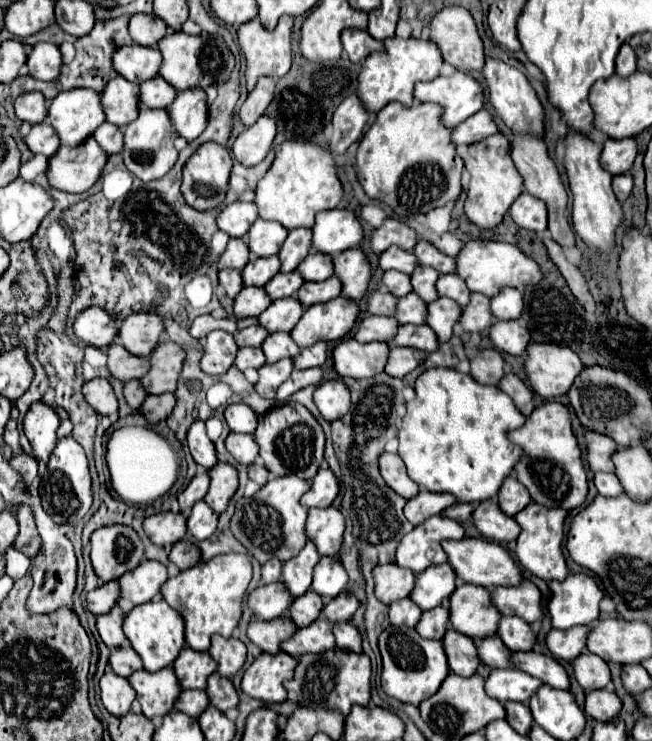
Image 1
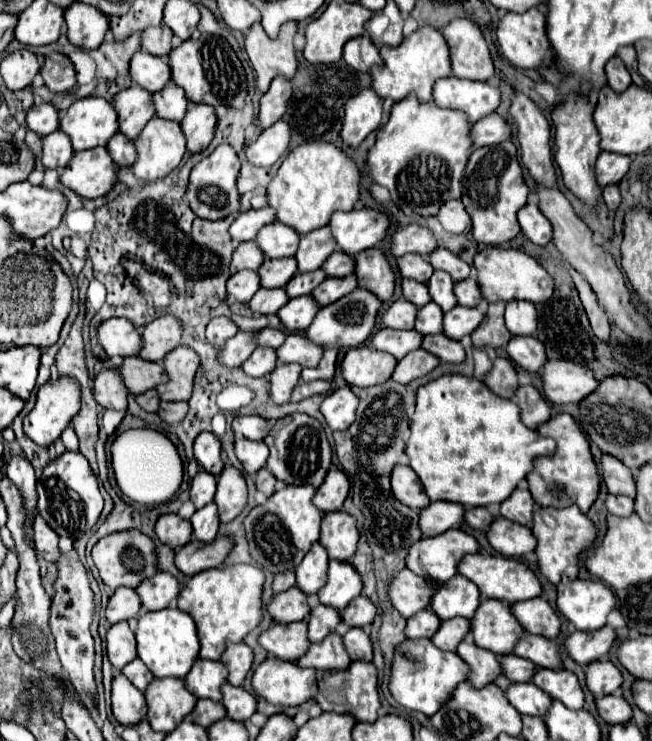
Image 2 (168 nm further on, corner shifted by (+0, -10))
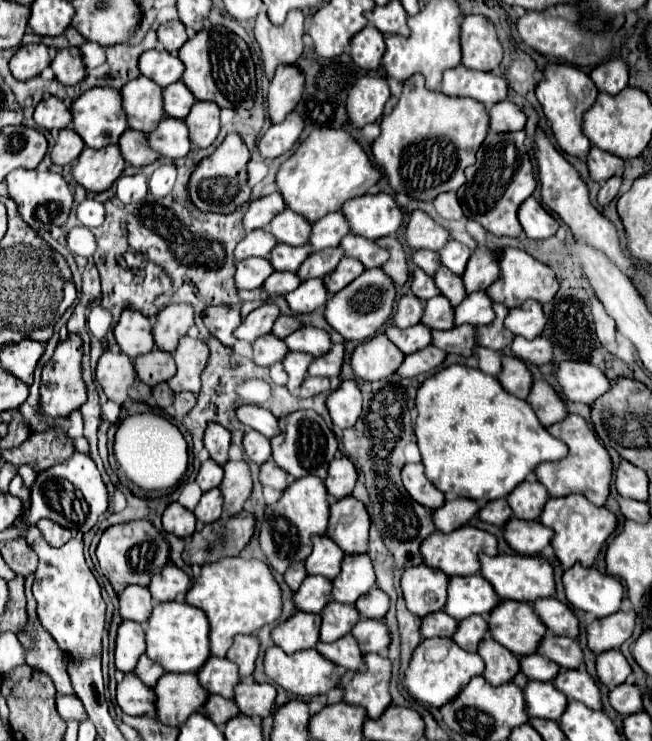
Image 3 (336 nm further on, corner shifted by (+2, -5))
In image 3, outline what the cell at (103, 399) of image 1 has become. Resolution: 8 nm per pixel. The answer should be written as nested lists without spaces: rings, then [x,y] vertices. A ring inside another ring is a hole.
[[[106,350],[96,366],[96,382],[102,386],[108,400],[124,404],[128,398],[128,386],[134,382],[136,372],[132,360],[126,354],[112,354]]]

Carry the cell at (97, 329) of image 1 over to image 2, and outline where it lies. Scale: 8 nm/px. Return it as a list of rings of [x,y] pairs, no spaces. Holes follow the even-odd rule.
[[[108,319],[98,327],[98,339],[108,357],[138,355],[142,345],[140,331],[128,319]]]

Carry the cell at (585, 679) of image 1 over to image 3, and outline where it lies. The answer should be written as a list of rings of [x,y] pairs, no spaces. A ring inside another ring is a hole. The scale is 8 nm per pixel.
[[[608,650],[608,652],[602,652],[598,658],[596,658],[596,674],[598,674],[598,680],[608,688],[616,688],[620,686],[628,674],[630,674],[630,666],[626,662],[626,658],[622,656],[620,650]]]

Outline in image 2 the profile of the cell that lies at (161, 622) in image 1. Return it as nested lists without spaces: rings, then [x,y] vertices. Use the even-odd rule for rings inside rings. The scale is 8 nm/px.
[[[162,609],[154,613],[144,613],[138,619],[136,629],[138,657],[154,673],[154,677],[186,677],[198,659],[200,641],[194,619],[180,609]]]

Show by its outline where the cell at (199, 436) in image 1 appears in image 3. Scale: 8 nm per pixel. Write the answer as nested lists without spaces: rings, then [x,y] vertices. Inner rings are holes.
[[[210,424],[204,432],[204,448],[210,452],[210,458],[220,466],[228,460],[228,446],[230,446],[230,432],[220,424]]]

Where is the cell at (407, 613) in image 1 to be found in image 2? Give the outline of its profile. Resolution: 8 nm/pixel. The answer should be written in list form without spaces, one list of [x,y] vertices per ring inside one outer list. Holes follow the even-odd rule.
[[[424,609],[408,619],[406,635],[408,635],[408,639],[422,639],[422,637],[430,639],[438,631],[438,627],[440,627],[438,615],[434,611]]]

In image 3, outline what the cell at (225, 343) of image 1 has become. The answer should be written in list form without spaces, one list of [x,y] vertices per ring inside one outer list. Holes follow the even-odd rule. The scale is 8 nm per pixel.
[[[262,304],[260,308],[256,308],[254,312],[250,312],[242,324],[234,330],[234,336],[238,340],[246,340],[246,342],[254,342],[256,338],[268,334],[272,330],[274,320],[278,318],[278,306],[274,304]]]

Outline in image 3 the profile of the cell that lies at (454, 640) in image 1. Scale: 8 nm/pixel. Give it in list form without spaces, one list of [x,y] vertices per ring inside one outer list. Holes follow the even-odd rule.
[[[492,638],[482,640],[482,646],[478,646],[478,654],[482,656],[482,660],[486,664],[482,676],[492,686],[500,686],[500,684],[510,682],[514,678],[514,674],[520,670],[516,656]]]

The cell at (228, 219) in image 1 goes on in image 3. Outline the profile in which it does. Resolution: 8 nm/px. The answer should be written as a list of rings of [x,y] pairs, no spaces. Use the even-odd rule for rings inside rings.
[[[278,192],[270,194],[270,196],[264,196],[264,198],[258,198],[254,202],[250,202],[246,214],[244,214],[244,220],[242,220],[242,226],[246,232],[252,232],[256,228],[266,228],[270,224],[270,220],[282,212],[286,208],[282,196]]]

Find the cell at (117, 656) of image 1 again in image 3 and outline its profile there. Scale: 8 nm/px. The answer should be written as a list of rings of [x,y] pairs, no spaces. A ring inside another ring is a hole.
[[[142,654],[140,660],[138,660],[138,664],[136,664],[136,668],[134,668],[134,674],[136,674],[146,686],[152,688],[152,686],[156,684],[156,680],[164,674],[164,670],[162,670],[160,664],[152,662],[146,654]]]

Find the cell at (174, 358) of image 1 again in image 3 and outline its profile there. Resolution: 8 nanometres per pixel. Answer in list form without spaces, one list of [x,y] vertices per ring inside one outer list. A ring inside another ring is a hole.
[[[184,336],[174,350],[174,360],[176,360],[176,376],[168,380],[170,390],[174,392],[194,392],[198,394],[200,390],[200,372],[204,370],[208,362],[208,346],[200,338],[190,338]]]

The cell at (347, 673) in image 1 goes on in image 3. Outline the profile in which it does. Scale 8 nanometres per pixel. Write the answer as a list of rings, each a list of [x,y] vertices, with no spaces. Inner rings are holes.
[[[366,654],[364,656],[366,672],[346,672],[340,678],[338,688],[344,692],[344,702],[356,704],[366,708],[372,720],[378,720],[382,712],[390,706],[388,682],[392,664],[388,658],[380,654]]]

